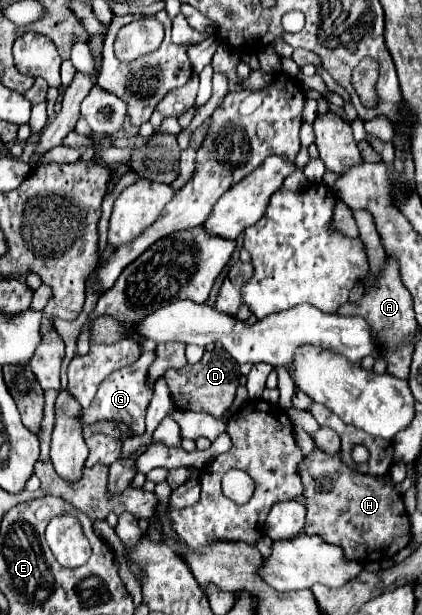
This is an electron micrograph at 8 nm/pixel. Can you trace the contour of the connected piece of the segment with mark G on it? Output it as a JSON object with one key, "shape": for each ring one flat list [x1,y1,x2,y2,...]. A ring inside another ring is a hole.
{"shape":[[143,352,135,364,115,370,111,376,107,376,91,406,81,410,81,424,89,426,97,422,123,422,135,436,141,436,145,432,145,412,153,396,153,392,147,388,147,366,153,360,153,352]]}

